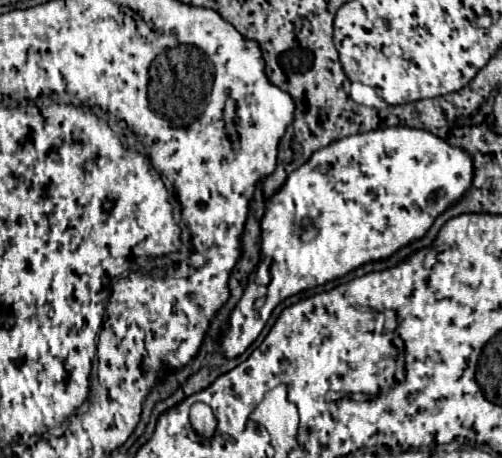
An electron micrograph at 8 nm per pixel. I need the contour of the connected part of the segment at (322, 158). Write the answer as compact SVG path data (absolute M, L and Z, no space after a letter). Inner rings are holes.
M379 128L365 134L353 134L313 152L311 160L291 172L283 188L267 200L265 214L261 218L261 254L271 258L271 282L267 286L245 288L229 316L229 326L219 336L221 352L227 358L243 354L261 334L273 308L283 298L341 278L365 262L389 258L399 248L419 240L431 228L433 220L467 192L471 180L473 162L467 152L447 144L427 130L417 128ZM257 298L265 298L261 308L255 308Z

